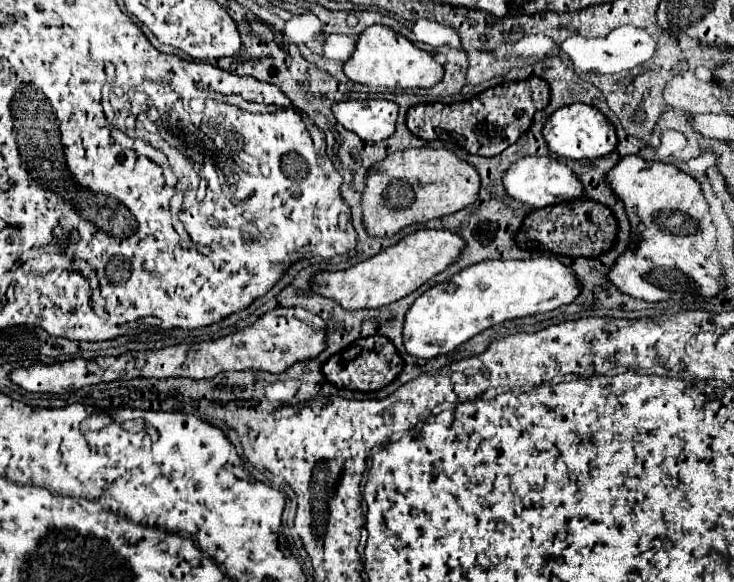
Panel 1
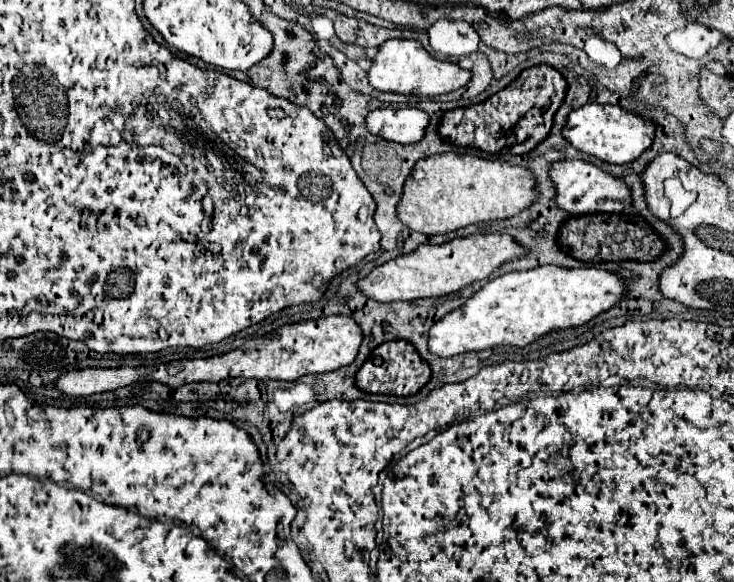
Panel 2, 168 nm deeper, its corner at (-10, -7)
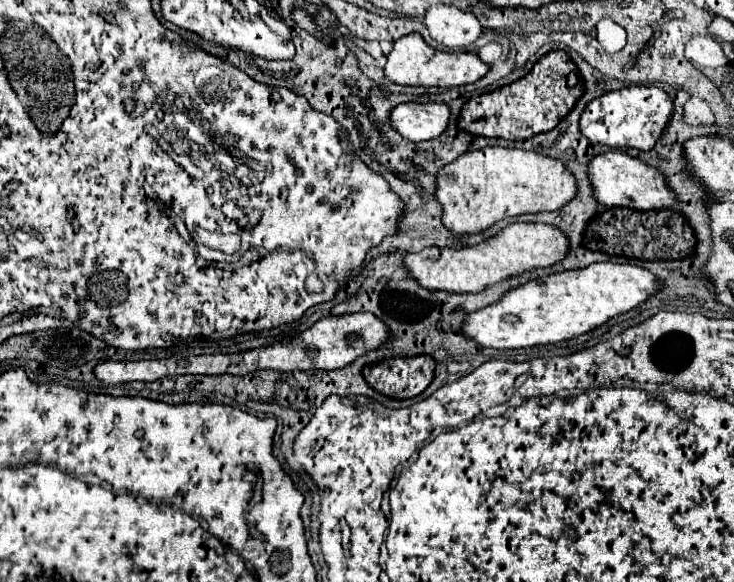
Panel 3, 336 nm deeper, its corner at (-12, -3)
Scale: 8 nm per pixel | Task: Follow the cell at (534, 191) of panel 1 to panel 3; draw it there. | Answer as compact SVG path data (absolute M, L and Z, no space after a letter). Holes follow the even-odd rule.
M609 151L591 159L589 177L593 193L601 207L629 207L637 211L649 209L671 209L677 205L677 195L669 189L665 177L655 167L647 165L637 157L629 157L625 151Z

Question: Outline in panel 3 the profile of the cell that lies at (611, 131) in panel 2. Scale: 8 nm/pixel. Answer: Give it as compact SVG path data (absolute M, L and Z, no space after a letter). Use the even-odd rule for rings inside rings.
M625 87L625 89L611 91L611 93L605 93L605 95L593 99L585 107L579 123L581 123L581 133L593 143L603 143L603 145L609 145L613 149L633 147L633 149L649 151L655 147L655 143L665 133L665 129L669 125L669 117L673 117L673 101L663 89L659 89L659 87Z

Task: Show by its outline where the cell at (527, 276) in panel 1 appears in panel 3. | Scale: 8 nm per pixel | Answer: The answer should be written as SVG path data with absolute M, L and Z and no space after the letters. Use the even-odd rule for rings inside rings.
M593 263L579 271L561 271L553 273L551 277L541 277L535 281L529 281L517 289L511 289L505 293L505 297L489 305L477 313L471 313L463 325L463 331L467 337L475 339L483 347L493 349L517 349L517 347L531 347L531 345L551 345L559 341L567 341L573 337L579 337L591 329L601 327L609 319L623 315L641 303L649 301L655 293L663 289L663 281L653 275L651 271L639 267L639 265L615 265L615 263Z

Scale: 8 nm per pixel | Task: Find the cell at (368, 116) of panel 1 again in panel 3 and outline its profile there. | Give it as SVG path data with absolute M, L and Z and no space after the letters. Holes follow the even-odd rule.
M403 103L391 111L391 123L409 141L429 141L445 133L449 115L445 103Z

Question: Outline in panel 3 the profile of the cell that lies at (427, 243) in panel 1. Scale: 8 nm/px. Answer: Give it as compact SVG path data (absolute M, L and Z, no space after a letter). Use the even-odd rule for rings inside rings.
M513 223L499 231L489 241L463 249L439 249L427 247L425 251L405 257L411 277L425 289L443 289L453 293L475 293L487 285L495 285L503 279L517 277L531 269L541 269L563 261L569 253L569 239L565 233L549 223Z

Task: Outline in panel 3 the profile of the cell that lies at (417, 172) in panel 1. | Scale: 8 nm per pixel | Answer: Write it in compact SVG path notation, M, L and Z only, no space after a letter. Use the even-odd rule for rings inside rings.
M485 147L479 151L471 151L461 155L451 165L445 165L445 169L441 169L441 173L437 175L437 199L443 205L443 223L449 231L459 235L481 233L505 217L539 211L557 211L563 205L567 205L575 197L575 193L577 193L575 175L567 169L563 161L525 149Z

